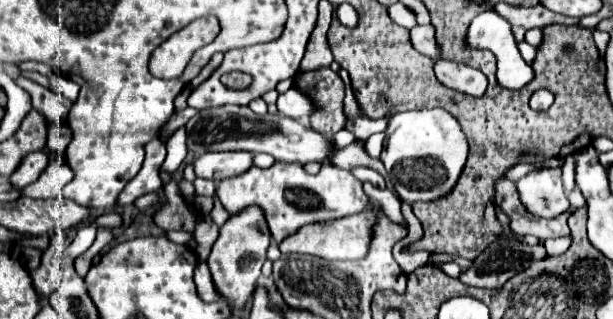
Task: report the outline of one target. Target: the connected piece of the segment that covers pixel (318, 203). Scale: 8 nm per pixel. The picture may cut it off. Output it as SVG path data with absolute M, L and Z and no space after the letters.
M275 162L267 170L253 166L241 176L217 182L217 194L229 214L237 214L251 204L261 206L275 242L283 242L287 236L295 234L295 230L305 224L345 218L365 210L369 204L361 180L357 180L349 170L337 166L323 166L315 176L311 176L297 162Z

